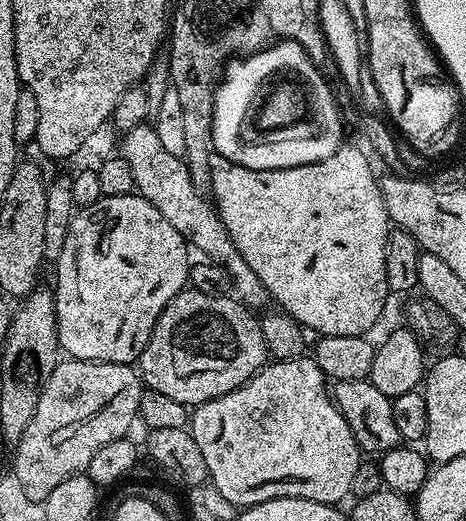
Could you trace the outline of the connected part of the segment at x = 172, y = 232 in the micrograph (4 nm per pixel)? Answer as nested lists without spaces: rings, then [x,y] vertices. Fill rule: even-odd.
[[[138,193],[119,195],[118,197],[105,195],[98,201],[91,203],[89,207],[79,208],[73,214],[68,232],[66,233],[61,256],[58,257],[54,264],[54,272],[57,275],[56,338],[58,340],[59,350],[65,356],[74,359],[89,359],[95,363],[135,364],[139,360],[140,354],[144,351],[146,341],[150,337],[150,333],[154,329],[154,325],[158,321],[162,309],[177,293],[185,290],[188,283],[188,269],[190,266],[188,251],[190,252],[190,247],[189,244],[185,243],[182,233],[178,233],[178,229],[174,229],[174,225],[170,225],[170,221],[166,221],[166,217],[162,217],[162,213],[158,213],[158,209],[154,209],[154,205],[150,205],[150,201],[146,201]]]

